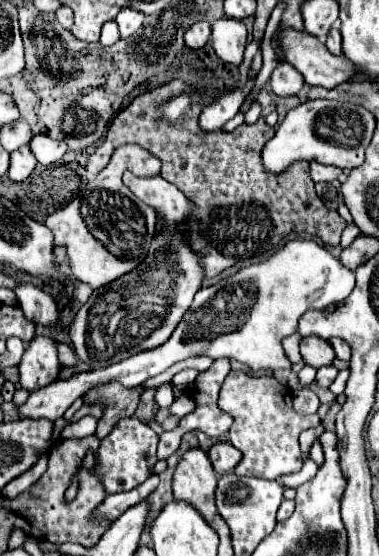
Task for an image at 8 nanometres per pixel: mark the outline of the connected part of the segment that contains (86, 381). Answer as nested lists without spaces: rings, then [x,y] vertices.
[[[307,239],[289,241],[283,249],[275,251],[267,261],[251,265],[227,277],[211,287],[197,291],[195,301],[187,315],[173,331],[167,343],[155,347],[153,351],[141,351],[125,361],[113,363],[103,369],[75,373],[69,379],[57,379],[47,387],[33,391],[25,405],[19,407],[21,417],[49,419],[55,421],[71,407],[77,397],[83,397],[89,389],[119,381],[123,387],[133,389],[141,385],[147,377],[163,373],[177,361],[193,355],[209,355],[213,359],[227,357],[237,359],[251,371],[259,369],[291,369],[289,359],[283,353],[281,339],[295,333],[299,317],[309,309],[325,309],[331,303],[343,301],[355,287],[355,275],[341,265],[329,251],[319,243]]]

